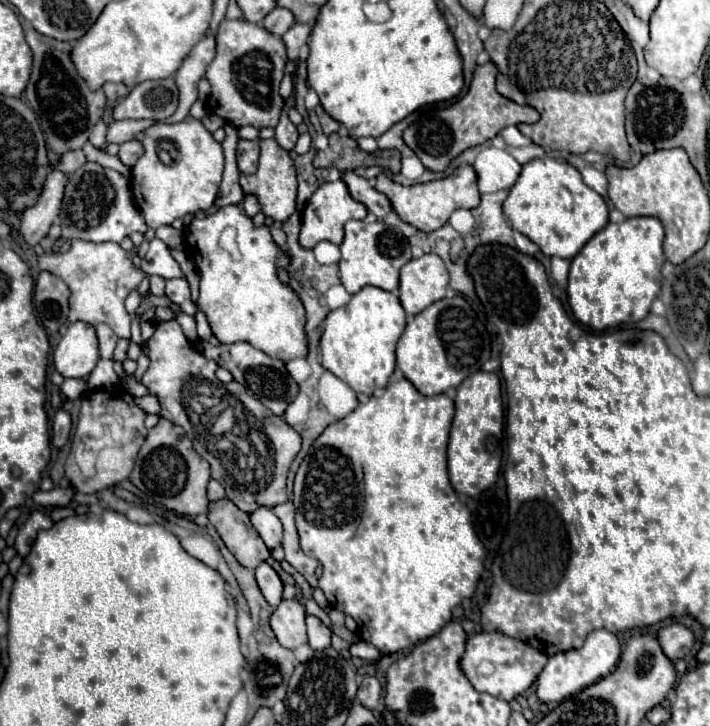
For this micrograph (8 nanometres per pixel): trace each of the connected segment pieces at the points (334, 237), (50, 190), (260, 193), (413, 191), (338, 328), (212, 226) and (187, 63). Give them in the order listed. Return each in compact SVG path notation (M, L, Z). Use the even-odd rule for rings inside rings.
M344 180L336 182L324 182L308 200L304 214L302 214L302 230L300 230L300 244L304 248L314 248L318 242L328 240L332 244L340 244L344 238L344 224L348 220L362 220L368 214L366 206L356 202Z
M60 158L54 160L54 164L52 164L52 170L48 174L48 180L44 184L44 192L40 194L38 204L24 210L24 214L20 218L22 234L30 246L38 244L48 234L48 228L60 214L60 204L64 198L68 174L64 174L56 168L58 162L60 162Z
M274 138L260 140L260 148L262 148L262 154L260 154L258 172L252 174L252 176L240 174L242 190L244 190L244 194L256 194L258 200L260 200L262 212L266 216L274 218L274 222L286 222L292 216L292 212L296 210L296 188L298 188L298 182L296 182L294 162L292 162L290 154L282 146L278 146L278 142Z
M470 164L458 166L450 176L446 176L442 180L432 180L426 184L412 184L412 186L396 184L390 178L386 178L384 174L380 174L376 178L376 190L384 192L390 198L394 212L404 222L416 226L420 232L432 232L432 230L444 226L456 208L472 210L480 204L480 192L476 188L476 172Z
M364 286L346 306L328 314L320 340L322 366L344 380L354 392L370 396L376 388L384 388L388 384L396 366L396 342L404 328L406 312L398 296L376 286Z
M240 204L236 206L224 206L216 214L208 214L202 220L192 220L186 230L186 240L194 244L196 254L200 260L192 260L200 272L200 298L198 308L208 316L210 328L214 336L222 344L232 342L248 342L254 348L260 348L264 354L278 358L278 360L294 360L294 358L306 358L308 354L308 338L304 332L306 324L306 310L298 298L298 294L292 290L292 286L282 284L278 278L278 268L286 266L288 256L286 252L272 240L268 226L254 226L252 218L246 216L244 208ZM226 248L238 248L241 253L239 260L234 260L231 251Z
M208 32L208 36L200 44L196 44L196 48L192 48L188 60L184 60L184 64L180 66L180 70L174 74L178 88L180 90L186 90L186 92L180 94L178 110L166 120L168 124L182 122L188 116L190 106L198 98L198 82L204 76L208 64L214 60L214 56L216 56L216 40Z

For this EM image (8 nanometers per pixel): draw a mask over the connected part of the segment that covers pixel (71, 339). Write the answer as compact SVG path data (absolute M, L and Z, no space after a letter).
M92 324L68 326L54 350L54 366L64 378L86 378L98 364L98 338Z

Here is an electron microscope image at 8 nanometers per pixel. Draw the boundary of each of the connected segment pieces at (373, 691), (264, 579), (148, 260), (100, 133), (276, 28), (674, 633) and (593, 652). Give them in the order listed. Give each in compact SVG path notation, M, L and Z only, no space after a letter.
M364 676L364 682L358 690L358 702L366 706L368 710L378 710L380 708L380 682L376 676Z
M260 564L256 568L256 582L264 594L264 598L268 600L268 604L272 608L276 608L282 602L282 580L276 574L276 570L270 564Z
M152 238L150 240L148 252L144 254L140 266L148 276L158 274L158 276L162 276L166 280L182 276L182 270L178 266L178 262L170 254L170 248L160 238Z
M98 120L96 122L96 126L92 128L92 134L90 134L90 144L94 146L94 148L102 148L104 146L104 138L106 138L106 130L108 130L108 126L104 124L104 120Z
M276 6L264 18L264 28L276 36L282 36L284 32L288 32L292 24L294 24L294 14L288 8L280 8L280 6Z
M673 621L666 626L660 627L656 636L658 636L662 652L670 660L686 658L692 652L694 636L692 636L692 632L688 628L684 628L679 622Z
M594 630L588 634L584 640L584 646L578 650L568 650L568 652L558 652L548 658L546 668L538 676L538 698L542 702L562 702L574 696L576 692L584 690L586 686L598 682L600 678L606 678L612 673L618 664L621 654L621 646L618 638L608 630Z

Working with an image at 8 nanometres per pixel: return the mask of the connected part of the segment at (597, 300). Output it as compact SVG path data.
M628 218L622 224L608 224L598 234L594 234L586 246L572 258L570 276L568 276L568 302L572 314L578 322L592 330L606 330L618 324L640 322L650 312L652 302L660 294L662 264L664 264L664 228L658 218Z

